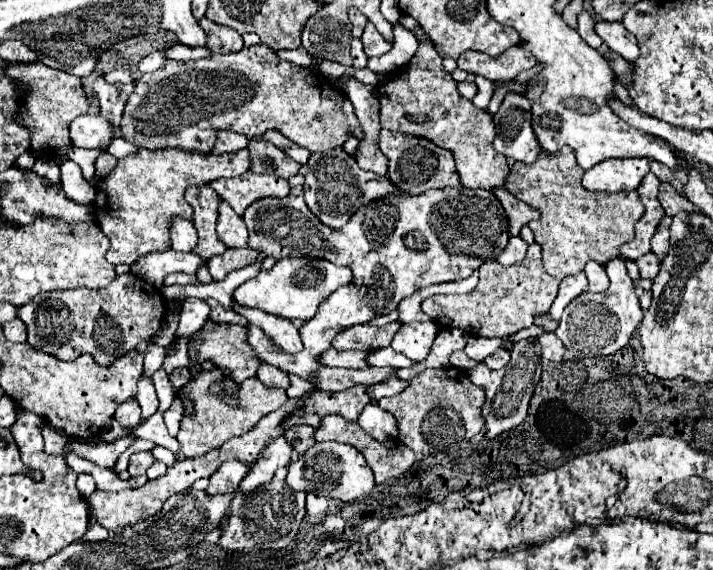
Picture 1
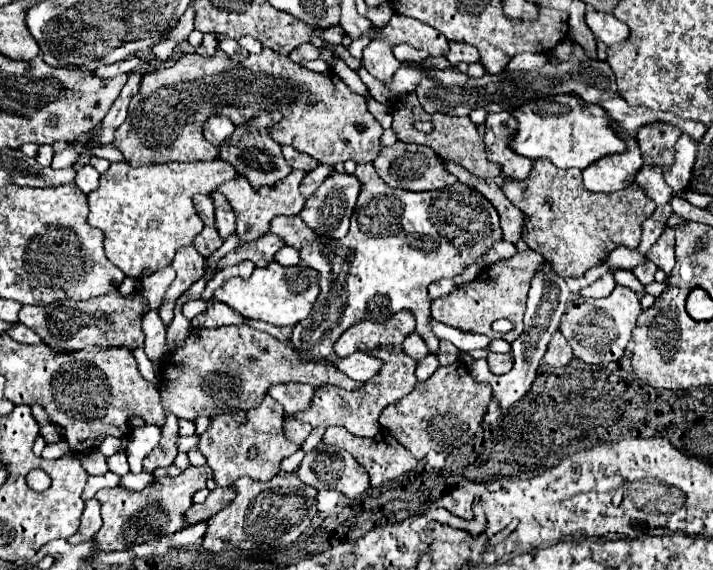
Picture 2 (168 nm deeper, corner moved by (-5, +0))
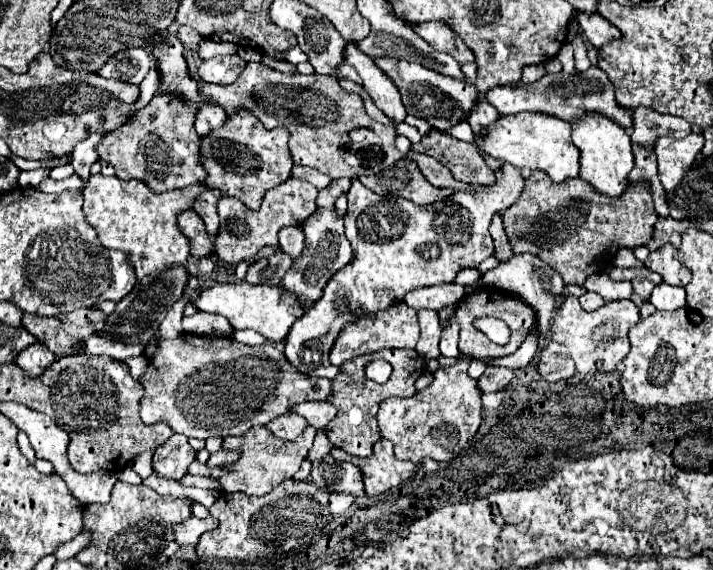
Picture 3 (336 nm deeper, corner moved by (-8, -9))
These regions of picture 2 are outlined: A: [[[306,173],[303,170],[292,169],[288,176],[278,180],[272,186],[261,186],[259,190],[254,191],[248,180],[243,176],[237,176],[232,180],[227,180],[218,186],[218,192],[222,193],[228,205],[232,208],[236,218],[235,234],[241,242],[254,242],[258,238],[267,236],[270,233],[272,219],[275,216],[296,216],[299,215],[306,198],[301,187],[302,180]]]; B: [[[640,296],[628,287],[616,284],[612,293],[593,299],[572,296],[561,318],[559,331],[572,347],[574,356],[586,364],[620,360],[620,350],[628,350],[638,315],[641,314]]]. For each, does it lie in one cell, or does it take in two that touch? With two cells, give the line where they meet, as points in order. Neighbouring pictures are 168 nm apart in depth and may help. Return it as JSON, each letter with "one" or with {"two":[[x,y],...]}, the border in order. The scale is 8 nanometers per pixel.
{"A":"one","B":"one"}

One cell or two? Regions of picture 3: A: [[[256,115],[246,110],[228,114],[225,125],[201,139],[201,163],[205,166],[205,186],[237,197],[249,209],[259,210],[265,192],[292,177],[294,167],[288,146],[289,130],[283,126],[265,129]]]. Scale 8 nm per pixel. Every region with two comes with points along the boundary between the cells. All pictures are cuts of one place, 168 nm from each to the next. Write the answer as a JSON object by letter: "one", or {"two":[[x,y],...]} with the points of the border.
{"A":"one"}

